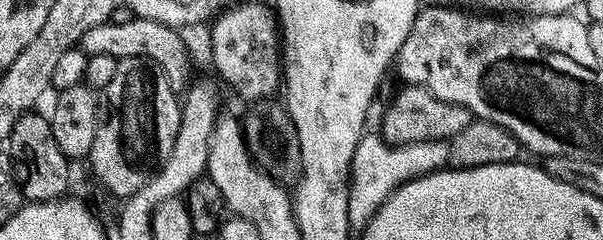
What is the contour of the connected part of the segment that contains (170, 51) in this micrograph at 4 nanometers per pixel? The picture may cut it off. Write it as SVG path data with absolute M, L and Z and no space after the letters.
M131 18L125 23L107 22L100 26L92 26L92 30L84 30L80 47L87 56L108 54L115 56L119 61L126 56L144 56L161 68L175 90L182 90L191 79L190 52L186 49L182 36L183 33L179 29L169 28L160 22Z

